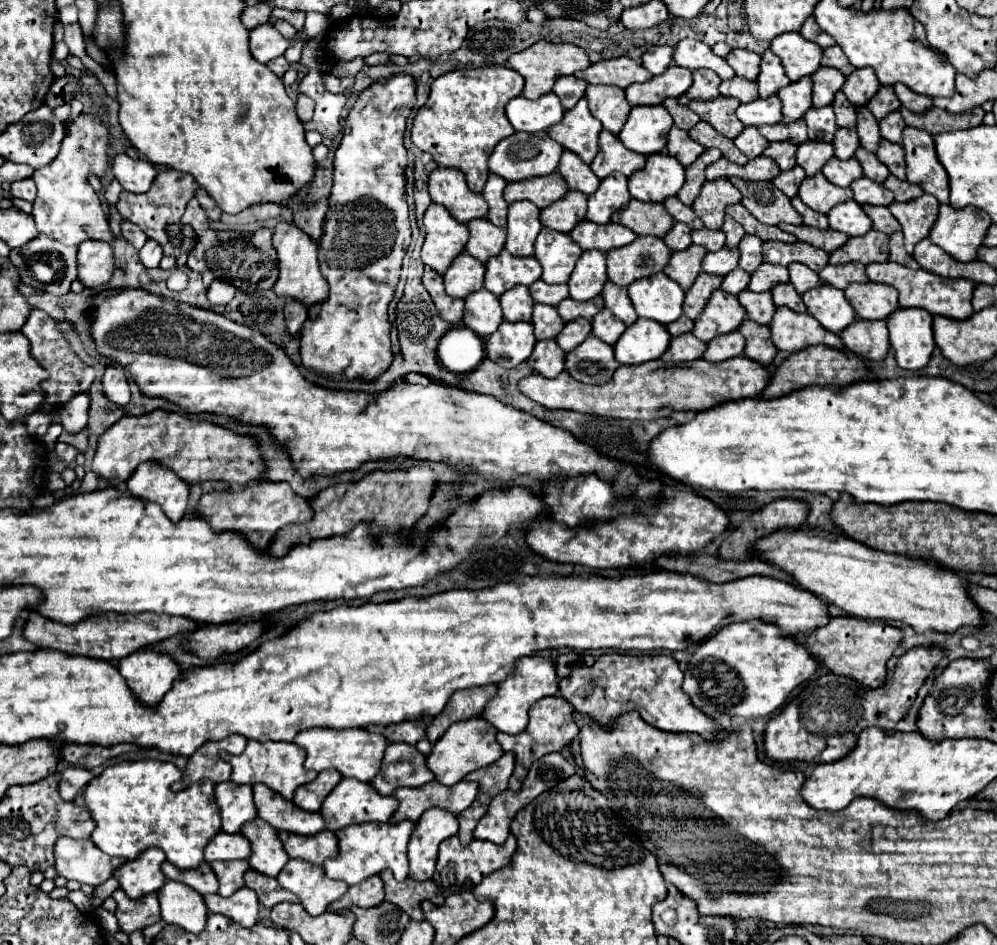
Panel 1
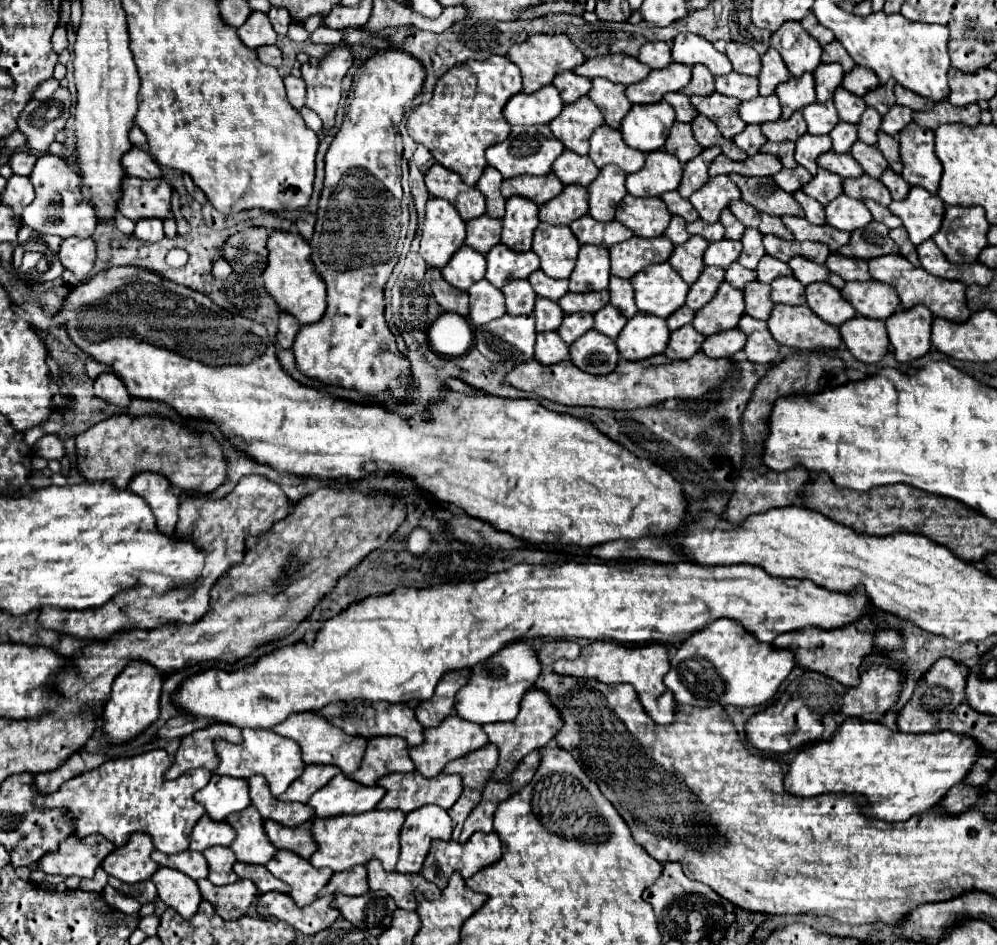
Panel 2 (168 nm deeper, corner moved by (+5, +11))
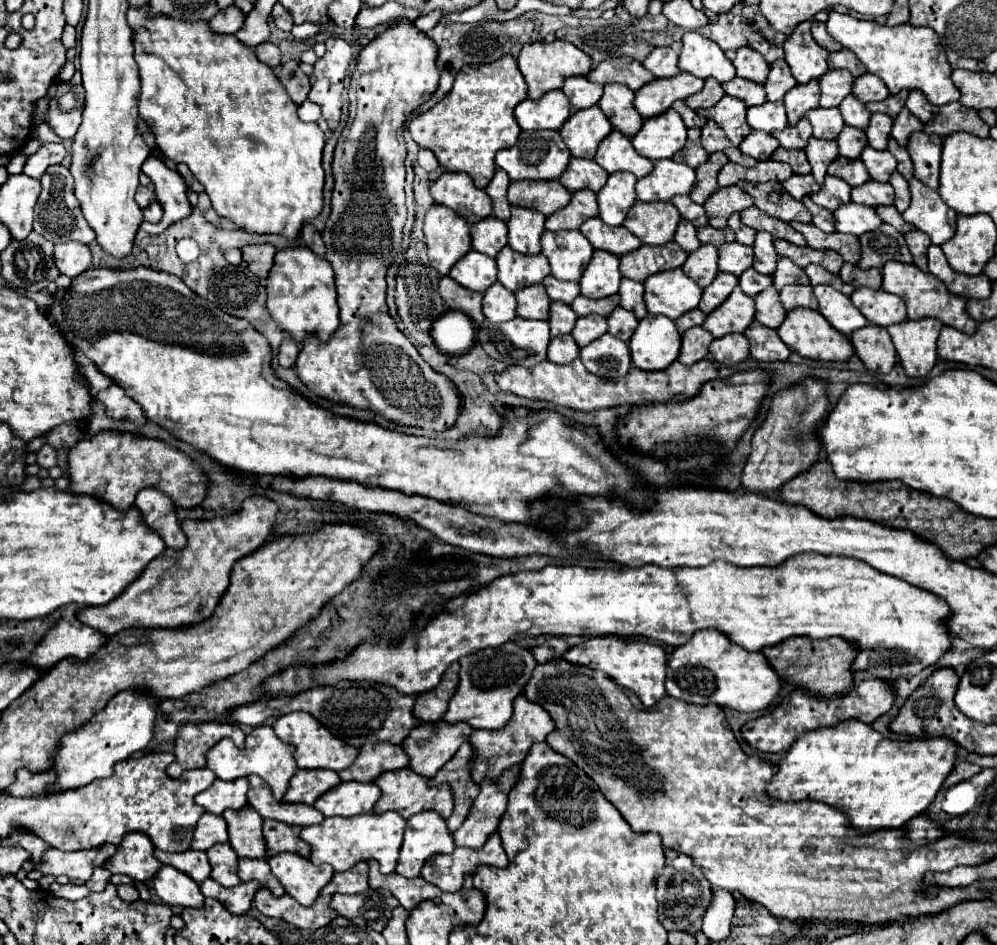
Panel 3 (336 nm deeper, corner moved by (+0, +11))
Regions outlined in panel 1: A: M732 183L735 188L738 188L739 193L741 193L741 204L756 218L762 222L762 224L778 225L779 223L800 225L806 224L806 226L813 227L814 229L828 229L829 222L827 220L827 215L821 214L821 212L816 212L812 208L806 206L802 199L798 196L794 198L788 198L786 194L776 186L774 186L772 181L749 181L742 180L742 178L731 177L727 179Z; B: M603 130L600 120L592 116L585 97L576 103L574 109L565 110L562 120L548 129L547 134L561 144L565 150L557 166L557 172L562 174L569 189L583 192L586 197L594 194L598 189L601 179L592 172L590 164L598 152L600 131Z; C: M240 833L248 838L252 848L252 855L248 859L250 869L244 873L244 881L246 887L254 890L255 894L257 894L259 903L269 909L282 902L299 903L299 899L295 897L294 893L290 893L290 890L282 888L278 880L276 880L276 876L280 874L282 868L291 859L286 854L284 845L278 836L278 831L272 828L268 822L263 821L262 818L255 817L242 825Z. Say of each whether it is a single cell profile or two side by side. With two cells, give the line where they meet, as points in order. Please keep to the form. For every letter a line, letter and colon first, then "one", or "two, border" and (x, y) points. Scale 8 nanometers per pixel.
A: two, border (791, 198), (791, 206), (800, 216), (803, 223)
B: two, border (565, 150), (569, 149), (589, 165)
C: two, border (250, 869), (256, 869), (275, 878)

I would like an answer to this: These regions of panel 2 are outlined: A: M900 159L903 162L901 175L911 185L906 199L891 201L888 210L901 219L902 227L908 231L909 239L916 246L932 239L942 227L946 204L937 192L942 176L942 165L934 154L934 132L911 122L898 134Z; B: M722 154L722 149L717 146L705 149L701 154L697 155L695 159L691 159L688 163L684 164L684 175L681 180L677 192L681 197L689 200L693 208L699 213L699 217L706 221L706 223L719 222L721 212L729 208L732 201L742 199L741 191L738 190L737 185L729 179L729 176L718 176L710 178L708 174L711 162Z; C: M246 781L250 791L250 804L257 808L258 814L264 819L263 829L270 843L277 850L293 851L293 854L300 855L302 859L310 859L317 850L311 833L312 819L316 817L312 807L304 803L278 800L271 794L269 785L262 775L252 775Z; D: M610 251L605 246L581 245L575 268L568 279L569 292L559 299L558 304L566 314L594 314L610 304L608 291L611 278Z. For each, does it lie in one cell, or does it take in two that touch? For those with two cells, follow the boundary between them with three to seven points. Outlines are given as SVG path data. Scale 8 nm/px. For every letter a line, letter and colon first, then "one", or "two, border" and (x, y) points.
A: two, border (911, 186), (921, 186), (936, 194)
B: two, border (709, 177), (707, 182), (687, 199)
C: two, border (264, 820), (273, 820), (290, 827), (300, 825), (309, 820), (311, 821)
D: two, border (607, 290), (588, 292), (569, 292)

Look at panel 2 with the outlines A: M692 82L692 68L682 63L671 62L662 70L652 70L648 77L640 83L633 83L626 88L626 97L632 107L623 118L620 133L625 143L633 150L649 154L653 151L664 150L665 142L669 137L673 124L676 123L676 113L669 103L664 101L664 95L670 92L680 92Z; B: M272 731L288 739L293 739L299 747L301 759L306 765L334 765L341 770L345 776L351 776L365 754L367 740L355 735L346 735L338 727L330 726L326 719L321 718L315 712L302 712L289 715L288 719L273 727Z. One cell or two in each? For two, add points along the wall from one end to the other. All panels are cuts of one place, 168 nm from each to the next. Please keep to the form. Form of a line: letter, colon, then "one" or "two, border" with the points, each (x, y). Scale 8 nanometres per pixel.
A: two, border (663, 100), (652, 102), (649, 105), (632, 106)
B: one

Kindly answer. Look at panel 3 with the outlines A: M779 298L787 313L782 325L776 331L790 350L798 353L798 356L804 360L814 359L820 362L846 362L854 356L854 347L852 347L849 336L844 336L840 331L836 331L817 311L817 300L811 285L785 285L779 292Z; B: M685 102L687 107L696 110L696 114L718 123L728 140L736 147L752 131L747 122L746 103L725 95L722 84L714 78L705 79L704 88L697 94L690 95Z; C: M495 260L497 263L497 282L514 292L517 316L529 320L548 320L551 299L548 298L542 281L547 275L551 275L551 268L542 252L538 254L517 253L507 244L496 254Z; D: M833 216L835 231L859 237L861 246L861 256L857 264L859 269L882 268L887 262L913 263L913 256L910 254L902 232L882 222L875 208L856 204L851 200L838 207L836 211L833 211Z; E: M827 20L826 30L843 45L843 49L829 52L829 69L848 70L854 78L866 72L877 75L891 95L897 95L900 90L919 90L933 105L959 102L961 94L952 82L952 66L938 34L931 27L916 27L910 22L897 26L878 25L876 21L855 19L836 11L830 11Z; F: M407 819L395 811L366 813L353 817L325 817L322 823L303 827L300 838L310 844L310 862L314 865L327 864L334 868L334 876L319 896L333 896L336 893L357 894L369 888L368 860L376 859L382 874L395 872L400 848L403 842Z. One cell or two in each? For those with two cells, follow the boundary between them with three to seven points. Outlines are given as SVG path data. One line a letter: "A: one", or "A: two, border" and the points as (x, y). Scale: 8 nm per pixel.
A: two, border (787, 310), (797, 307), (814, 308), (816, 310)
B: two, border (724, 93), (712, 106), (701, 107), (696, 110)
C: two, border (541, 284), (538, 282), (521, 286), (514, 292)
D: two, border (883, 222), (876, 229), (858, 236)
E: two, border (843, 48), (847, 48), (867, 71)
F: two, border (366, 862), (361, 860), (346, 870), (335, 872)

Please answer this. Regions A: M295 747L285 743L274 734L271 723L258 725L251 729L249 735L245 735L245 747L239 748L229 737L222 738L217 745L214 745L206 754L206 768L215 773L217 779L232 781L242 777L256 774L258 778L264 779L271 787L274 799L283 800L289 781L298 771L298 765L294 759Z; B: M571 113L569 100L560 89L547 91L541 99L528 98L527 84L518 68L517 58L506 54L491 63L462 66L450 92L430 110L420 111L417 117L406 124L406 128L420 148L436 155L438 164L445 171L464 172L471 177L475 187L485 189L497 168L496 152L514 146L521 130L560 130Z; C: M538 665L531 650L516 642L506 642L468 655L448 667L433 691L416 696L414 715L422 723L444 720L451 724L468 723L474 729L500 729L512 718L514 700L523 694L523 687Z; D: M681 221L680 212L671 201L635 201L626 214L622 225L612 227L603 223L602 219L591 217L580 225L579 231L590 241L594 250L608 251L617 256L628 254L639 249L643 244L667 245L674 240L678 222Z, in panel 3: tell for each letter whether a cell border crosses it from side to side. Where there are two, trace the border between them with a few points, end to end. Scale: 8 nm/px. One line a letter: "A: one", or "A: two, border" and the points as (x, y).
A: one
B: two, border (527, 98), (524, 98), (513, 109), (515, 121), (521, 129)
C: two, border (459, 662), (459, 681), (455, 693), (448, 701), (443, 719)
D: two, border (622, 225), (634, 234), (642, 244)

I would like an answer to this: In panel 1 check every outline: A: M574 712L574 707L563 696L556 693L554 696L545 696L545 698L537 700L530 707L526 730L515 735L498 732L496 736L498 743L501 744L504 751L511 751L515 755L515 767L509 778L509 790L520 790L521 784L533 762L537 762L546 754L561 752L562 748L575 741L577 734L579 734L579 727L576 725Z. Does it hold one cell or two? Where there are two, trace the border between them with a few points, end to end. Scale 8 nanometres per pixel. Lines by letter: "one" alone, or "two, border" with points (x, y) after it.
A: one

